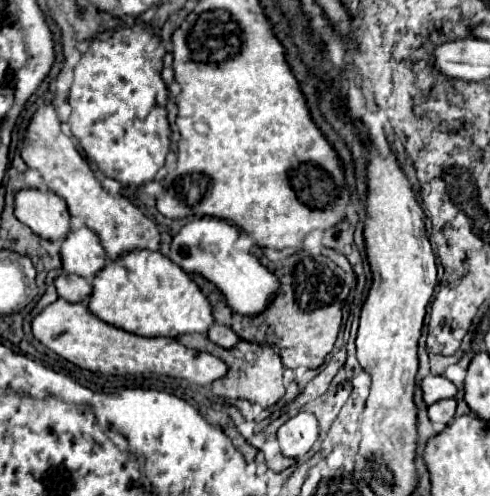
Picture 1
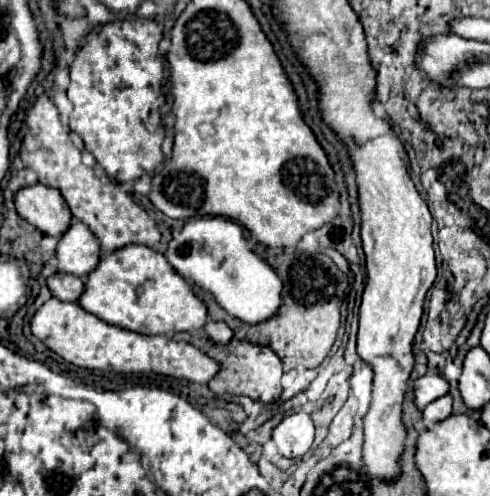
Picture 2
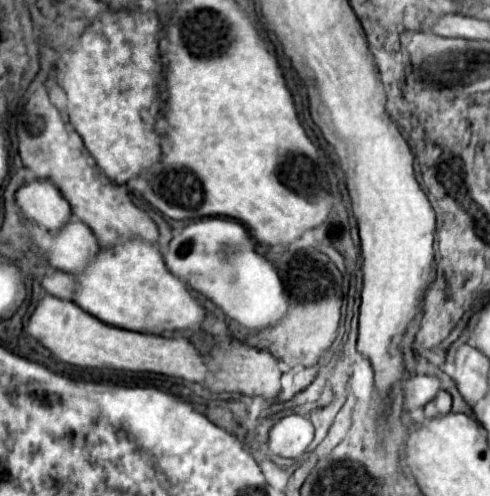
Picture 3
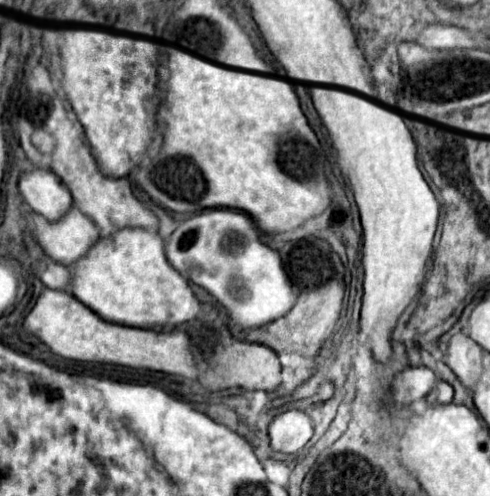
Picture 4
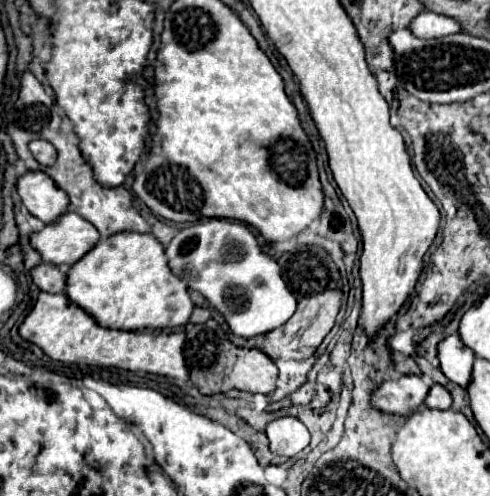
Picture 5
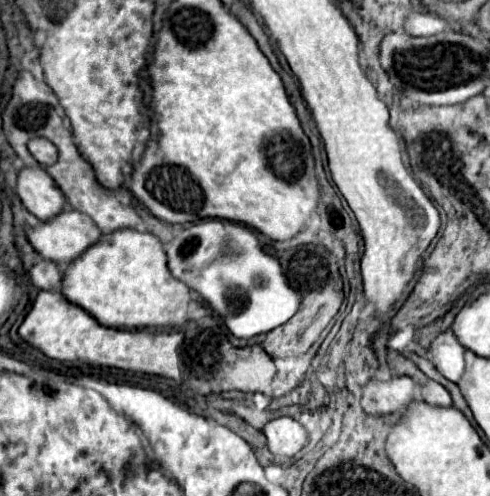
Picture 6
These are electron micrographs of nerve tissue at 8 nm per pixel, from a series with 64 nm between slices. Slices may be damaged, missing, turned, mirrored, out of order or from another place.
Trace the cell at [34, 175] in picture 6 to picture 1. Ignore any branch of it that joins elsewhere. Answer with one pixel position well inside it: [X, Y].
[45, 214]

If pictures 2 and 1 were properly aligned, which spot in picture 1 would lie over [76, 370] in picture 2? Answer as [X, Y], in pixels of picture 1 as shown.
[76, 370]

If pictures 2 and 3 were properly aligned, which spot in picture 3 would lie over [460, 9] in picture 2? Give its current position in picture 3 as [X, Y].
[460, 9]

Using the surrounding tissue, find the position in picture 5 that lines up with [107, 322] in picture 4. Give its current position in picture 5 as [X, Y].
[106, 326]

